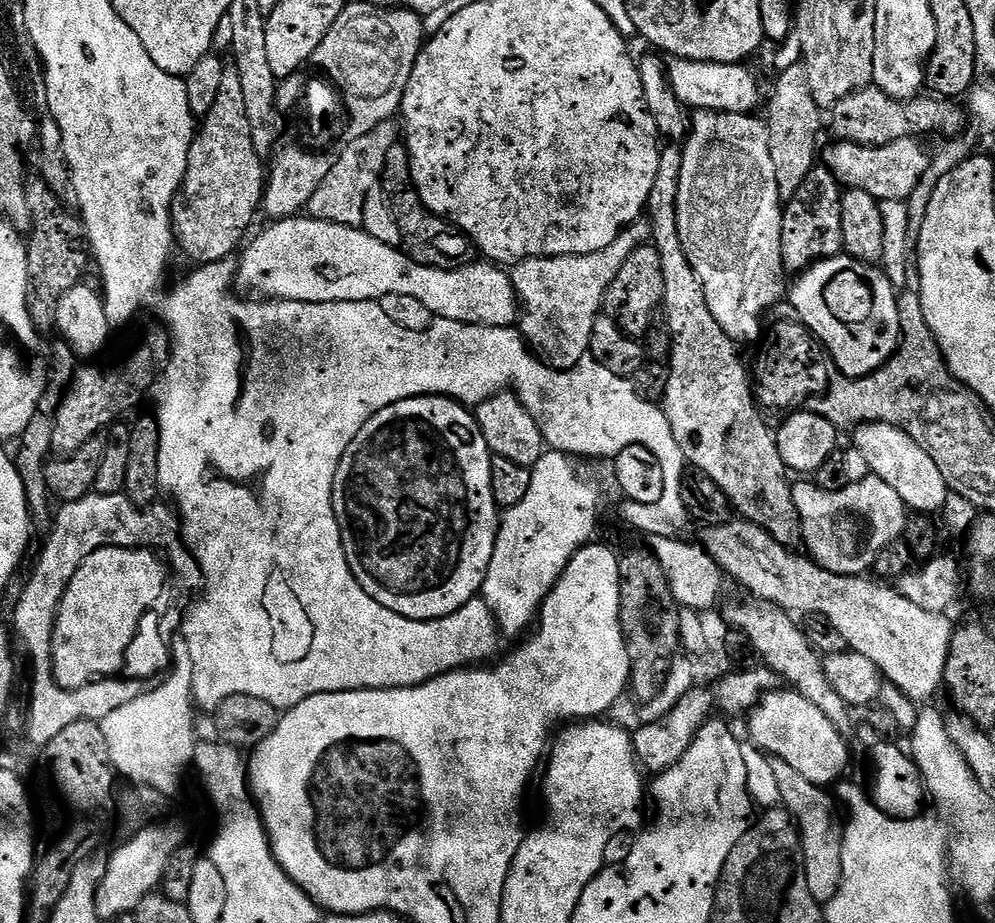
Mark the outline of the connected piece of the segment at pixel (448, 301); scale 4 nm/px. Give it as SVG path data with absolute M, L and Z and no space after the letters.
M297 214L288 216L285 220L278 220L269 223L269 228L253 242L249 243L243 249L244 257L238 260L238 280L249 288L249 293L259 294L264 298L273 298L275 300L293 300L294 302L314 302L315 304L325 304L326 302L366 302L374 300L379 302L382 298L386 298L386 294L407 294L418 298L432 312L433 317L442 320L453 320L454 322L462 322L463 324L481 324L487 328L510 328L517 323L518 317L521 315L522 308L518 303L516 295L516 287L512 285L512 277L503 267L497 266L492 262L473 262L465 268L455 268L454 270L442 270L434 266L426 266L422 262L414 262L408 257L407 252L394 246L386 246L386 242L378 242L378 238L370 238L370 234L364 231L363 227L351 228L350 226L342 226L338 222L326 222L325 220L316 220L313 216L307 214Z

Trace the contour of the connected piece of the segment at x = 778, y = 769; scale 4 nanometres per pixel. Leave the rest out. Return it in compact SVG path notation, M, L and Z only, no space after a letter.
M773 759L774 788L780 791L783 807L792 819L796 821L800 830L800 843L804 845L804 865L810 882L810 892L822 906L835 898L844 880L842 862L842 828L836 825L836 812L832 809L832 800L825 789L818 784L811 784L794 766L786 766L786 762Z

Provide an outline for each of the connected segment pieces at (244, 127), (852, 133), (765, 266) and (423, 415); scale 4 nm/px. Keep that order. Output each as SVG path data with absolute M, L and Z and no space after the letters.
M225 67L218 99L202 117L201 124L204 125L199 125L188 155L184 184L172 204L175 239L196 266L229 259L231 252L245 243L244 235L264 203L266 183L266 164L256 153L258 145L252 137L250 118L246 118L242 81L236 67Z
M869 86L859 88L842 98L830 109L832 128L839 139L855 144L889 144L899 140L925 138L931 132L941 132L944 138L956 138L963 133L966 112L955 99L941 98L935 94L921 94L911 100L896 100L881 88Z
M696 110L690 116L690 131L682 147L682 174L678 182L678 226L688 261L704 287L710 312L734 341L761 339L760 319L780 299L785 299L786 269L782 258L784 204L778 188L778 173L770 156L768 125L759 115L742 112Z
M419 396L402 402L394 402L394 406L386 406L386 410L378 410L378 414L374 414L374 418L370 418L370 422L366 422L362 430L358 430L354 442L350 442L338 466L338 474L334 478L332 501L348 564L360 585L366 590L366 594L382 602L382 606L411 620L441 620L462 610L466 602L475 600L481 595L484 579L490 566L490 558L494 558L496 535L500 529L502 515L492 489L493 459L492 451L488 448L488 443L475 415L459 400L446 396Z

